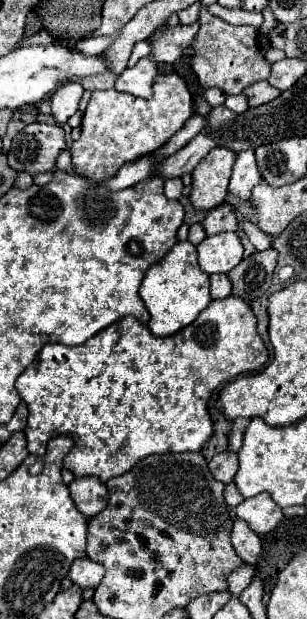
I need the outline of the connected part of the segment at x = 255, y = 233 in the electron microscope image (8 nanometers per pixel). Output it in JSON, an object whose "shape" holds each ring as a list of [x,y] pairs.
{"shape":[[[243,220],[243,228],[245,228],[245,234],[247,238],[251,240],[251,244],[257,248],[257,250],[267,250],[273,246],[273,238],[265,236],[257,226],[253,226],[249,220]]]}

